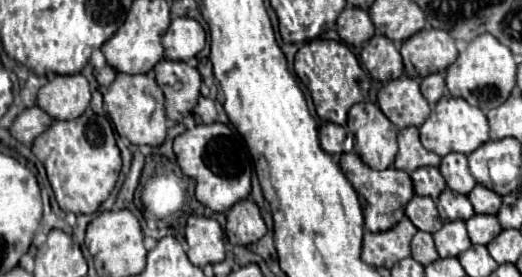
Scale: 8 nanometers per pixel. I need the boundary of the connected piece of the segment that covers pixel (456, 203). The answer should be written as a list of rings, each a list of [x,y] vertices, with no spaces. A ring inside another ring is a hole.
[[[445,189],[441,193],[441,197],[437,199],[437,209],[443,221],[467,221],[475,215],[473,205],[469,203],[467,195],[453,193],[451,189]]]

